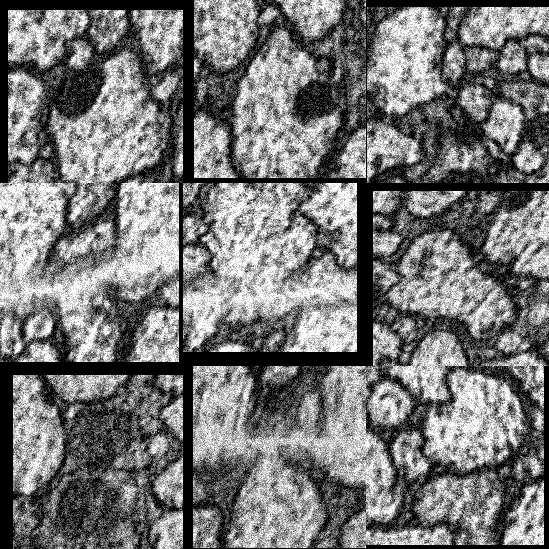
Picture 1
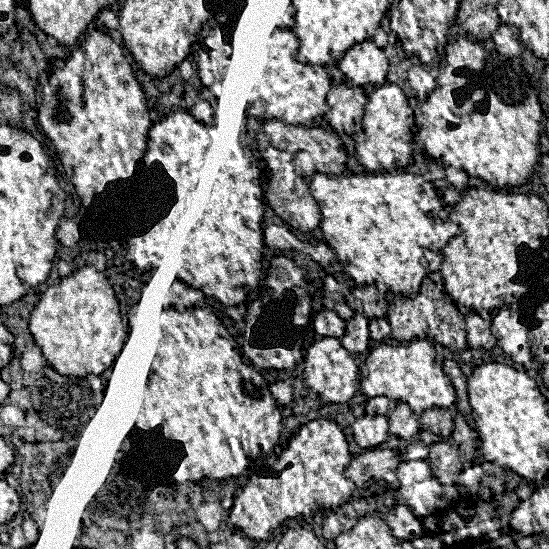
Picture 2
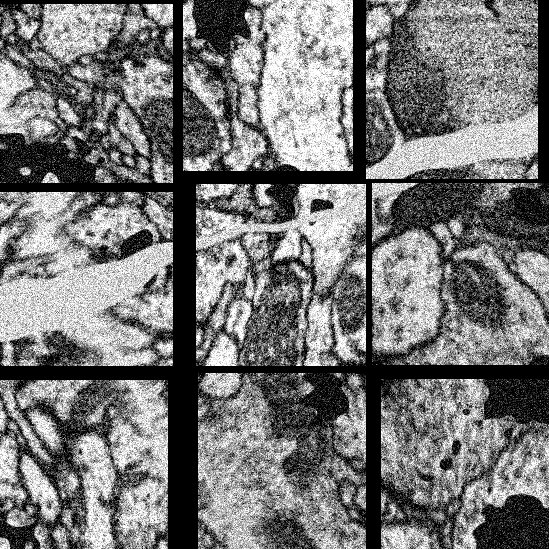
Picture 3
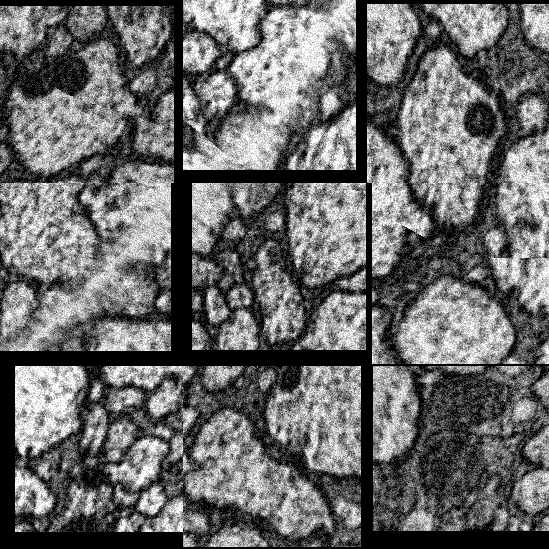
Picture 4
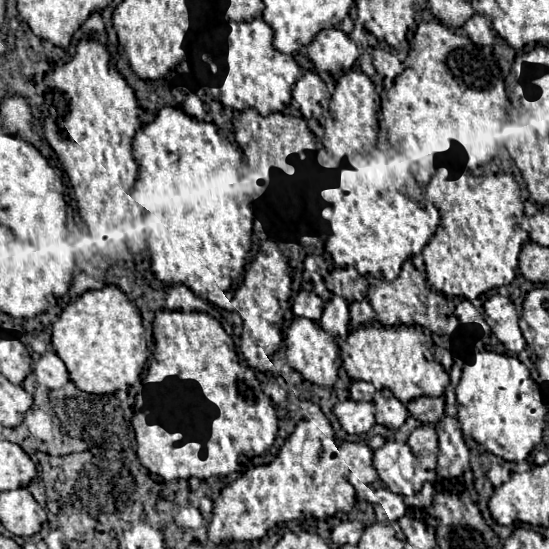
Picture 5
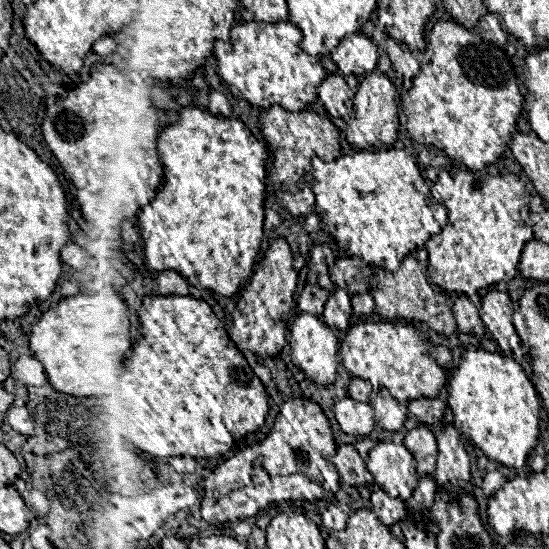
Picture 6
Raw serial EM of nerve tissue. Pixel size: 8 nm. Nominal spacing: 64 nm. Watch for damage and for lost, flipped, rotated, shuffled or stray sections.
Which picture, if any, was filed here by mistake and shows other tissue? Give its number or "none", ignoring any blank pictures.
3

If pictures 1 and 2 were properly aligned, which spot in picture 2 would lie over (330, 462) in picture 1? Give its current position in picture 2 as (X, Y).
(28, 278)

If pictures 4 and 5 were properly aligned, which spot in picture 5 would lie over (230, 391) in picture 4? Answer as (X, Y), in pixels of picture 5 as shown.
(303, 385)

